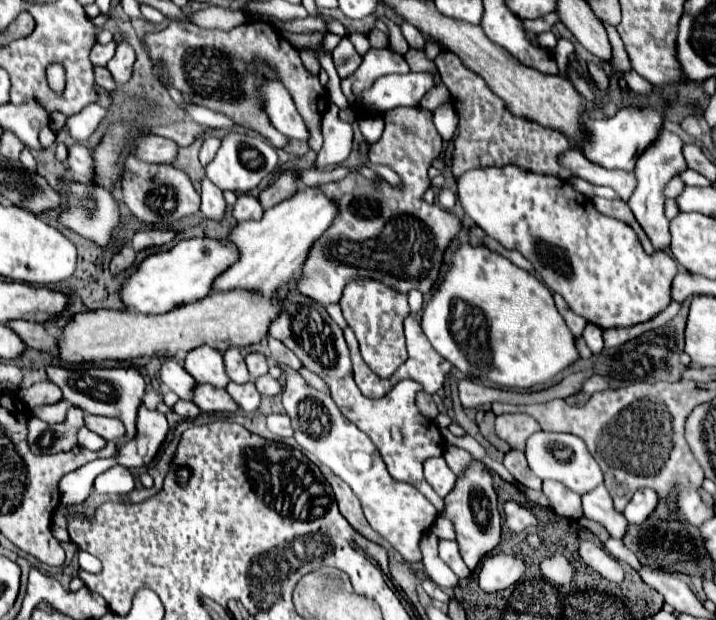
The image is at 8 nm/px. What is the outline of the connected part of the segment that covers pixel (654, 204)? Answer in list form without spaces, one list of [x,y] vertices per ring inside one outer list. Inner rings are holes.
[[[662,129],[658,139],[646,147],[634,167],[634,175],[636,175],[636,191],[632,193],[632,197],[628,199],[628,205],[634,213],[634,217],[638,219],[638,223],[642,225],[642,229],[646,231],[646,235],[650,237],[654,249],[668,249],[670,245],[670,233],[668,233],[668,219],[664,217],[664,197],[662,197],[662,189],[664,185],[678,173],[686,169],[686,161],[682,157],[682,139],[678,135],[674,135],[672,131]]]

